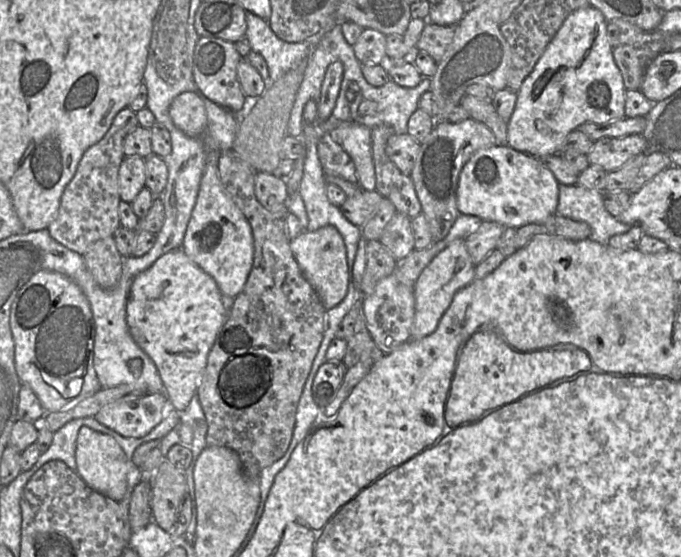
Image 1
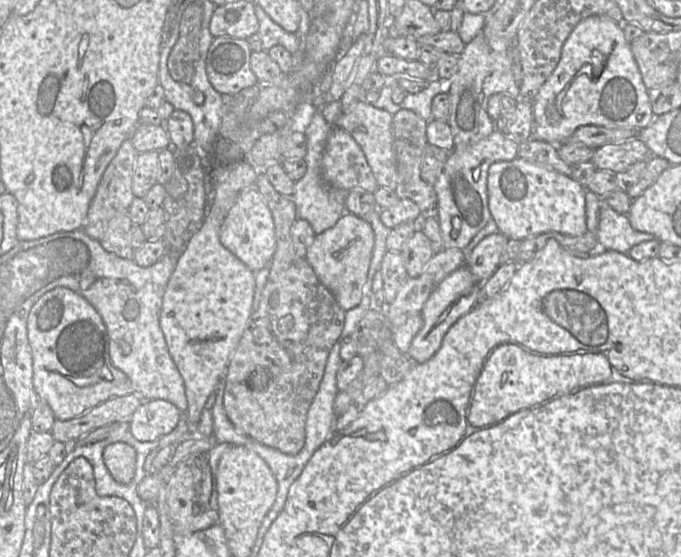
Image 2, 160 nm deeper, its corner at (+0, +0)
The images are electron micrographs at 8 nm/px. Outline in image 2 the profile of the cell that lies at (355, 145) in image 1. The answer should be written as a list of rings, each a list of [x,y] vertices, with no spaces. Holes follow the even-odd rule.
[[[357,102],[352,108],[339,116],[336,127],[349,133],[360,146],[378,186],[395,191],[398,184],[398,171],[392,120],[393,115],[386,110],[375,108],[370,103]]]

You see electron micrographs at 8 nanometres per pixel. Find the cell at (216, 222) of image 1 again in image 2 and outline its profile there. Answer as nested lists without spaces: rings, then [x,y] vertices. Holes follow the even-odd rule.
[[[255,187],[239,194],[221,225],[219,239],[252,272],[265,273],[276,251],[275,227],[272,213],[263,195]]]

